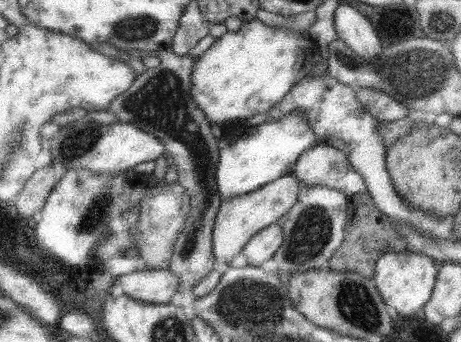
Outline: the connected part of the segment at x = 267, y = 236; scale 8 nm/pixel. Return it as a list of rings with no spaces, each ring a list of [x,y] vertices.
[[[273,223],[254,234],[245,243],[242,254],[247,258],[249,266],[259,267],[263,262],[273,258],[281,247],[283,231],[278,223]]]

